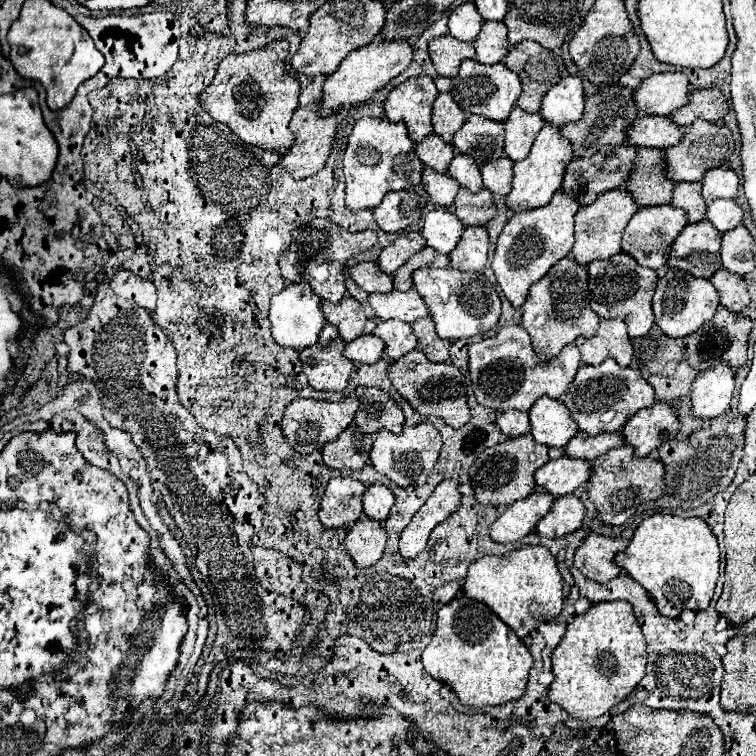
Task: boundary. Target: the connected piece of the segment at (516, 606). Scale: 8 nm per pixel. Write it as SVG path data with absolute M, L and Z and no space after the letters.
M522 547L504 557L488 555L474 561L464 579L464 593L488 605L520 639L540 623L560 615L564 605L562 575L556 567L556 559L546 547Z

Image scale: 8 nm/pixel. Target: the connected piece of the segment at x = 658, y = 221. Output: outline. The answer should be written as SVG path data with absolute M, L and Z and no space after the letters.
M660 205L660 207L640 207L638 213L630 219L630 223L624 227L622 233L622 253L630 255L638 265L660 269L666 265L668 259L668 245L672 245L674 237L678 237L680 229L686 225L684 213L680 213L672 205Z

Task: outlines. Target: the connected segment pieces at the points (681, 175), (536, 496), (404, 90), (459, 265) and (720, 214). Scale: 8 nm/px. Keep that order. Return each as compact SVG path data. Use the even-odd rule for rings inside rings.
M696 119L690 127L684 129L682 139L678 145L668 147L664 151L664 161L666 161L666 179L670 181L702 181L704 173L718 163L726 161L734 153L734 137L728 127L722 123L708 123L704 119Z
M532 493L526 499L516 501L512 507L506 507L502 511L502 515L490 525L490 539L496 543L516 543L522 537L526 537L528 533L534 531L536 523L540 521L540 517L544 517L544 513L548 513L548 509L552 507L554 497L544 497L544 493Z
M416 77L400 83L390 91L384 101L384 113L392 123L404 121L408 137L420 143L432 133L432 103L438 97L438 89L430 77Z
M464 227L458 245L452 249L450 267L458 271L482 271L488 261L488 233L484 227Z
M720 199L720 201L712 201L706 207L706 219L720 231L726 233L734 227L738 227L742 223L742 209L730 199Z

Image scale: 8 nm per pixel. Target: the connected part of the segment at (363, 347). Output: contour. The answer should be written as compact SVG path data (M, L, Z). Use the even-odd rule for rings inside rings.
M360 335L356 341L346 343L344 349L344 357L350 359L352 363L376 363L382 357L384 351L384 343L380 341L380 337L372 337L372 335Z

